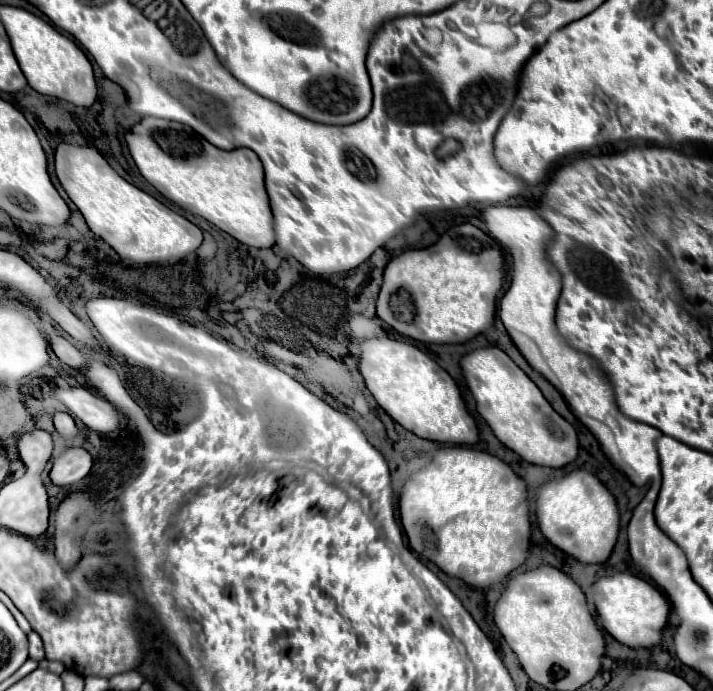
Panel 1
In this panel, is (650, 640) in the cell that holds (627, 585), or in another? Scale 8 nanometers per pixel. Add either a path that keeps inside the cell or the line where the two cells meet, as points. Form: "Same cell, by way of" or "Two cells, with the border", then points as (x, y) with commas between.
Same cell, by way of (627, 596), (622, 609), (638, 625)

